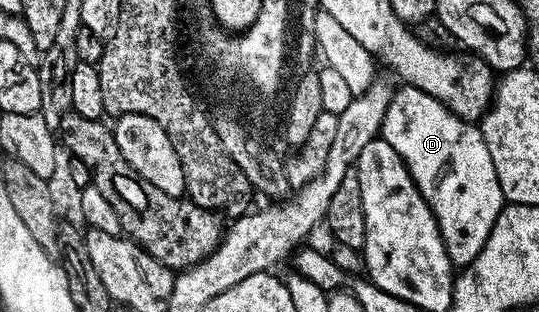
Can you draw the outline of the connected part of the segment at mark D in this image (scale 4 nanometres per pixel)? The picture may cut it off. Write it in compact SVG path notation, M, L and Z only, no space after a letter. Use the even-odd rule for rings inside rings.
M402 85L393 92L380 137L400 153L412 181L432 209L451 264L461 269L476 261L504 206L496 165L484 145L481 126L454 115L436 97Z

